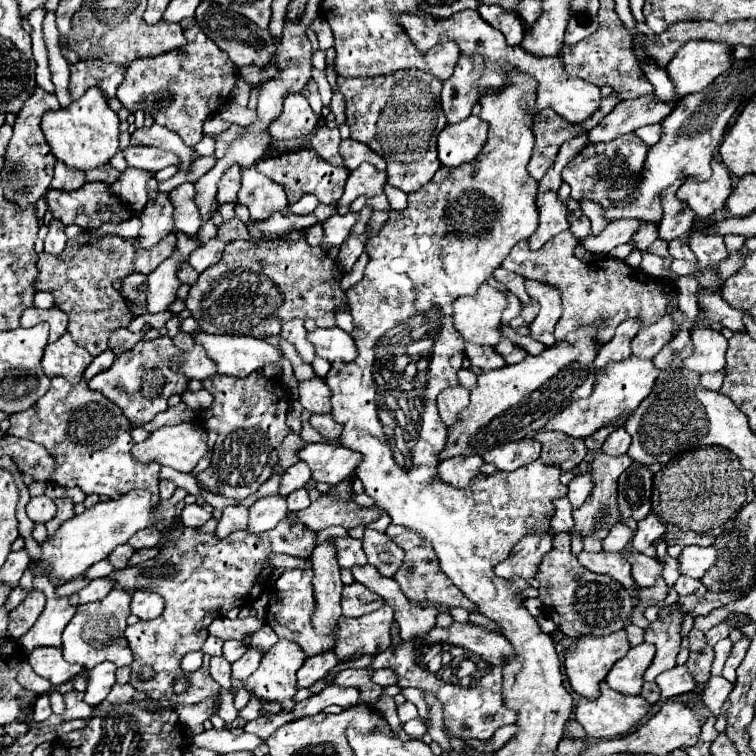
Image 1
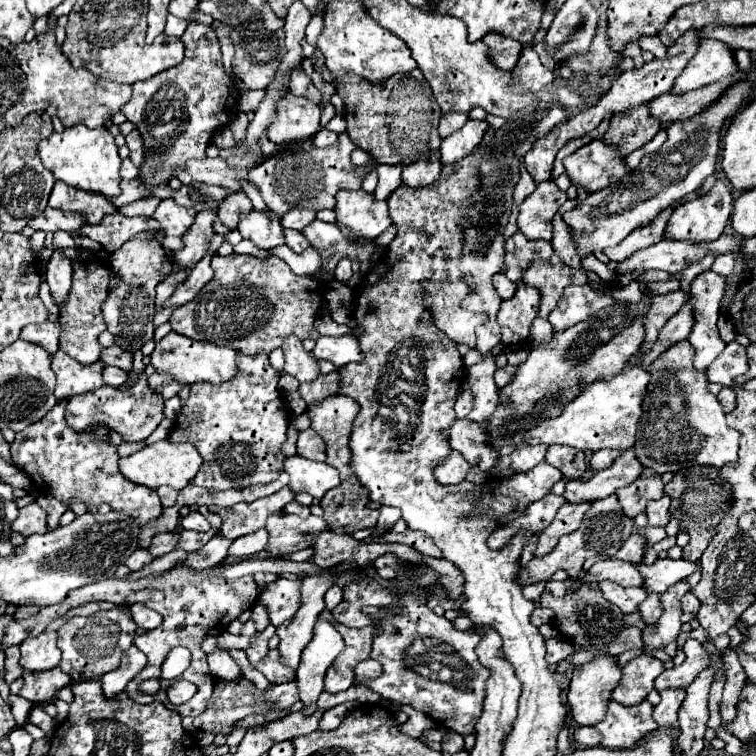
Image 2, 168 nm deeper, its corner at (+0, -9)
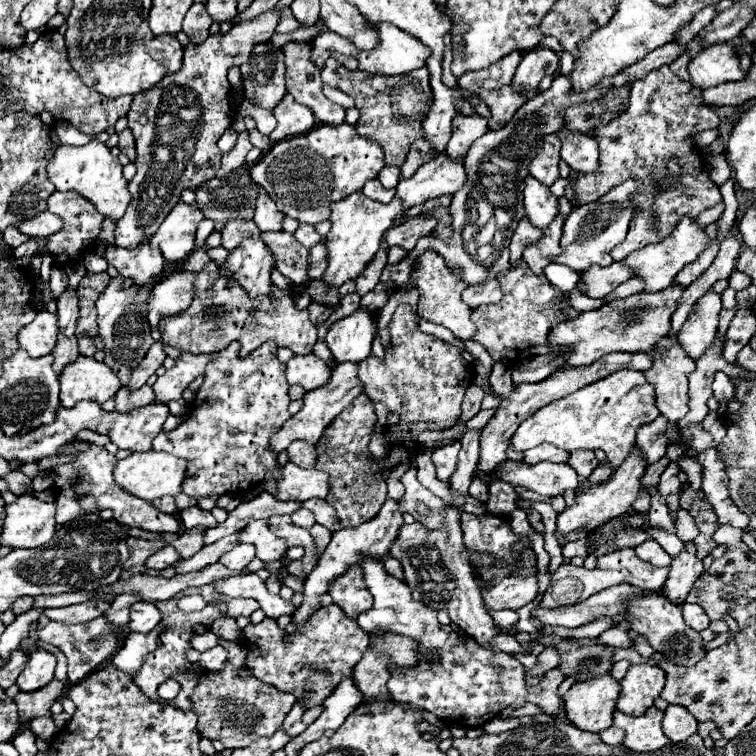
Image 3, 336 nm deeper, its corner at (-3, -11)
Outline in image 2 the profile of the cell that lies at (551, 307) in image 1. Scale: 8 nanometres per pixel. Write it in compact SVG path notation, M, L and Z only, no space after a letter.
M555 255L549 261L533 261L533 265L529 265L529 269L523 273L523 281L541 293L541 319L547 319L551 311L557 309L565 287L589 283L583 269L567 267Z

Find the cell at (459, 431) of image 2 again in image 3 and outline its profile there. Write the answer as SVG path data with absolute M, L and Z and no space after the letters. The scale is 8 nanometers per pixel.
M504 461L504 467L500 467L500 475L504 475L508 483L522 485L546 497L564 495L568 489L576 489L580 485L576 471L566 463L542 461L532 467L526 463Z

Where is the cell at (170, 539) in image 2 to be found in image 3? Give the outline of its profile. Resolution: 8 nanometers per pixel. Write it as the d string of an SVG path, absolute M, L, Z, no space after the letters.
M194 527L194 529L188 529L184 531L176 541L172 541L172 545L176 547L176 551L188 559L192 555L196 555L206 543L204 543L204 533L206 533L206 527Z

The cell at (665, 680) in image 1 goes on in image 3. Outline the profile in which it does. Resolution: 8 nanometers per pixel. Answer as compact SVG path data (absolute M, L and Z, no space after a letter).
M668 705L668 709L664 711L662 725L664 725L664 735L672 743L686 741L698 729L696 719L692 719L692 715L688 715L688 711L684 711L684 707L674 707L674 705Z

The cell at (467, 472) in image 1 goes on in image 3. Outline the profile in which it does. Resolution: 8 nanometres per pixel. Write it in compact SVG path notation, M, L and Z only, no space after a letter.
M452 443L452 445L446 445L446 447L438 447L434 453L432 453L432 463L436 467L436 475L440 481L448 481L452 471L456 469L456 463L458 463L458 451L460 451L460 443Z

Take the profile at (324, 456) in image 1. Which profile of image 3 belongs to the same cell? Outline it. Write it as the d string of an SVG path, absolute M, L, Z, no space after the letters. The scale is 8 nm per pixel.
M286 463L282 477L276 481L274 497L280 501L306 501L312 497L324 499L328 495L328 475L324 471L302 469Z

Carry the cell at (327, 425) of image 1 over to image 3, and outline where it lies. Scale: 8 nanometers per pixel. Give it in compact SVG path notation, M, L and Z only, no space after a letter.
M292 443L286 453L288 453L288 461L296 463L302 469L312 469L316 465L316 447L312 443Z

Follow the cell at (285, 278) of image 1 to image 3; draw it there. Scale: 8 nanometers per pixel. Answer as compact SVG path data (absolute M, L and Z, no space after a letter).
M212 261L206 263L196 277L194 301L190 307L178 315L162 317L158 327L162 333L162 343L192 355L218 353L232 341L242 345L244 355L266 341L274 341L278 347L288 347L296 355L308 355L316 343L316 325L308 319L308 311L298 311L294 307L290 293L280 291L274 285L270 297L248 299L244 289L234 279L220 275L220 267Z

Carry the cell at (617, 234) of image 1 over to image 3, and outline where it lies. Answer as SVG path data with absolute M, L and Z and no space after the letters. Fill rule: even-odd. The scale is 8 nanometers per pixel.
M660 67L660 71L652 71L644 79L632 83L628 111L606 125L600 123L594 127L592 137L600 145L600 165L594 173L580 173L576 177L572 207L594 203L626 179L636 179L638 187L630 195L630 203L640 211L634 211L624 243L612 249L614 261L624 261L632 251L664 241L682 217L696 217L700 211L722 201L720 187L708 175L706 157L692 141L696 133L718 127L718 115L700 99L700 95L700 89L678 79L670 67ZM670 159L676 159L680 165L678 181L662 179Z

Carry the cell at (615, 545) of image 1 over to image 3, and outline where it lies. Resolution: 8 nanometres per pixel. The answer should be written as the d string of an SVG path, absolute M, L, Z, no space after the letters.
M652 537L636 547L636 555L640 555L642 561L652 563L654 567L668 567L672 563L672 557Z

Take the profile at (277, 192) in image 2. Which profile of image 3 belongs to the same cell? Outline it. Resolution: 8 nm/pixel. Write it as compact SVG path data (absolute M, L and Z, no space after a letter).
M318 125L308 135L296 135L274 143L252 167L252 179L262 185L286 217L316 225L328 219L330 205L362 191L364 183L376 179L386 165L380 145L358 135L356 125Z

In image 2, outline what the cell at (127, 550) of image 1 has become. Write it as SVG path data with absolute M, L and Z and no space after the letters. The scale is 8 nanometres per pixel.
M137 549L131 557L125 559L125 567L129 567L129 571L139 571L143 569L147 563L151 563L153 557L149 555L147 549Z

